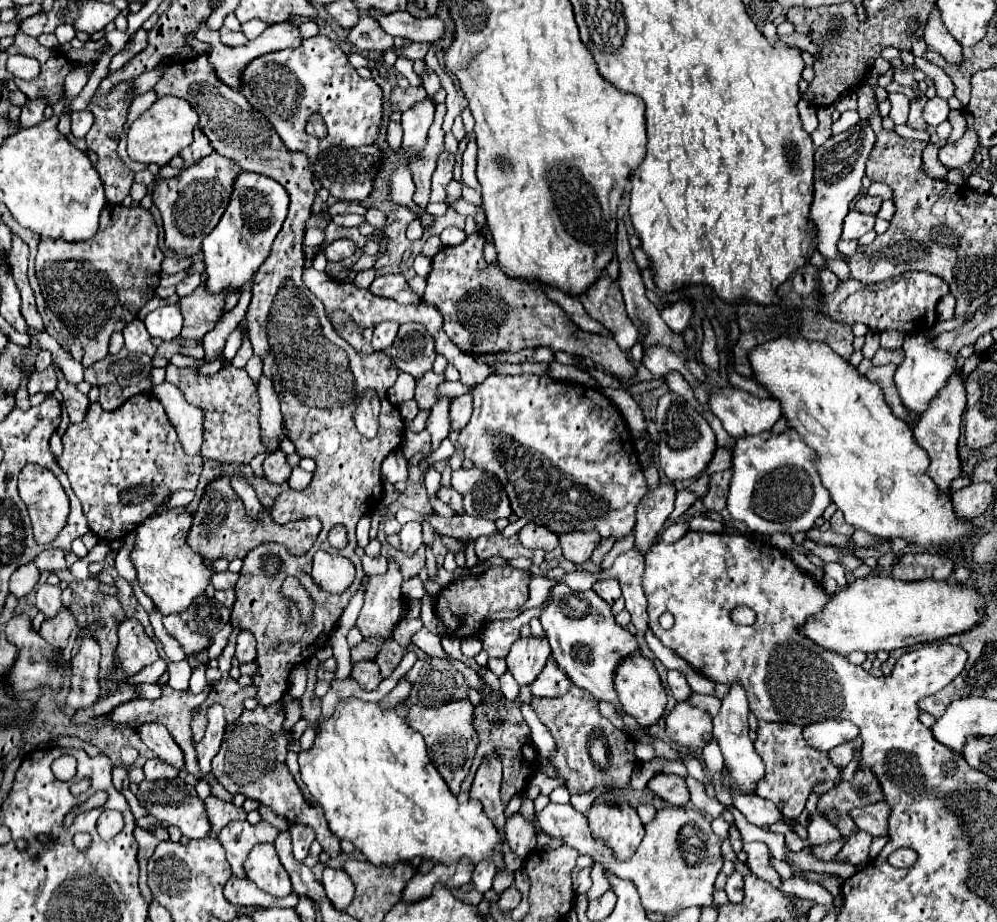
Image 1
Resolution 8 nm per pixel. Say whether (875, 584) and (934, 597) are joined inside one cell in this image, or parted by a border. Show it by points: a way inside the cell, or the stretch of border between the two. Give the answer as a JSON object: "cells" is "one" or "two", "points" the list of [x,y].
{"cells":"one","points":[[903,597]]}

